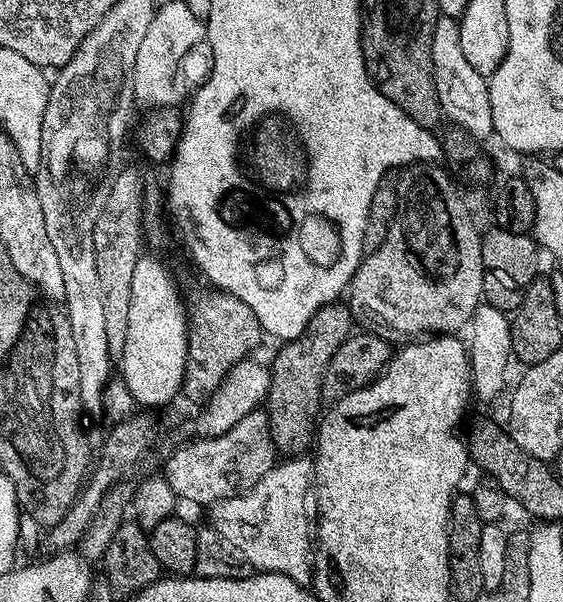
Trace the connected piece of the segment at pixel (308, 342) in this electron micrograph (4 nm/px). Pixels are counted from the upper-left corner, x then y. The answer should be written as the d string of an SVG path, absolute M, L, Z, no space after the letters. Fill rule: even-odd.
M333 302L322 306L314 318L306 322L306 330L293 340L283 341L276 357L270 360L272 377L266 411L272 441L281 457L303 456L313 447L318 421L322 416L322 378L326 374L326 366L330 366L330 358L338 354L338 346L353 335L352 327L352 311L347 303Z

